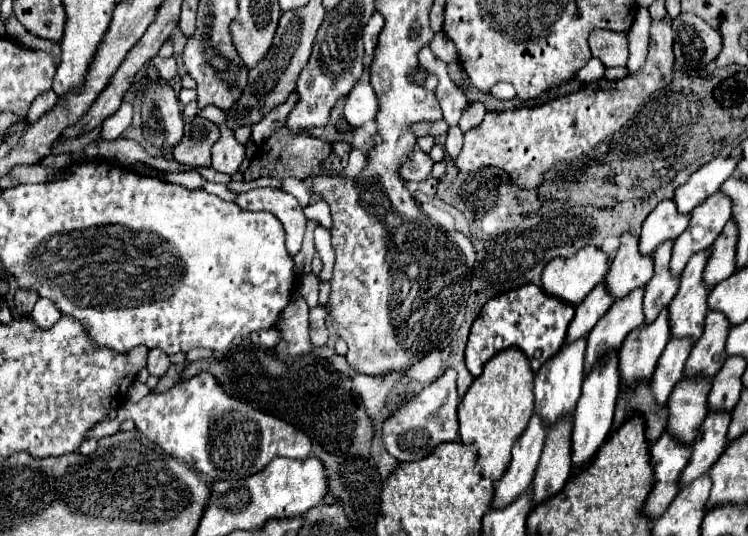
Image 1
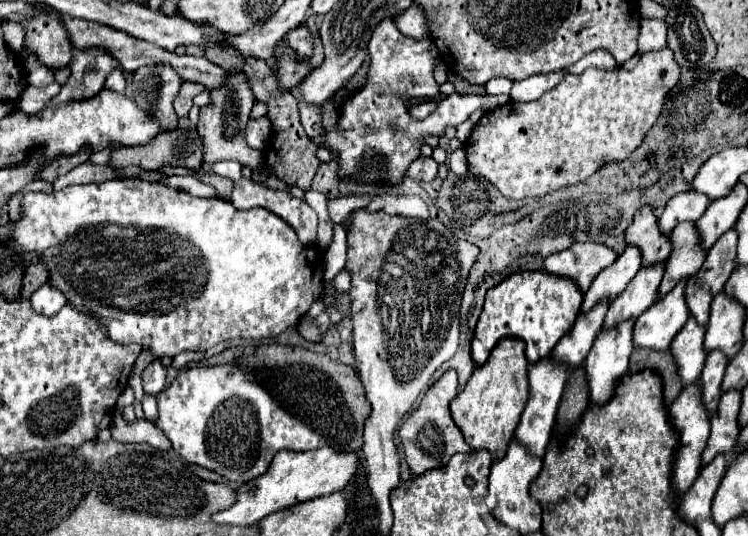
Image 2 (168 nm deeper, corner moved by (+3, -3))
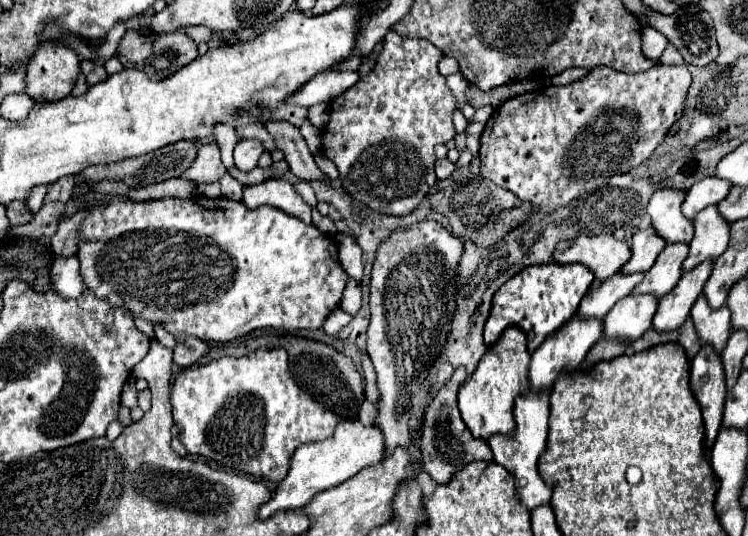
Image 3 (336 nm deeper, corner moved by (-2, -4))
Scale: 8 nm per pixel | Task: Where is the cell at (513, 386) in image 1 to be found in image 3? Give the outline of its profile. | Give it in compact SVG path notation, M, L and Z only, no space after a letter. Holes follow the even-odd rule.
M510 326L502 332L494 346L480 358L474 374L460 386L458 406L460 414L474 434L474 438L488 440L494 434L512 434L514 432L514 400L528 388L528 366L530 366L530 352L526 348L526 334Z

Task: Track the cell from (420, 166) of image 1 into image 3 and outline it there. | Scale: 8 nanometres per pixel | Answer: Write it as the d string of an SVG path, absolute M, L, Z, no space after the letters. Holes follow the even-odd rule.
M448 158L436 160L436 176L438 176L438 180L450 178L450 174L454 172L454 168L456 168L456 164L452 164Z

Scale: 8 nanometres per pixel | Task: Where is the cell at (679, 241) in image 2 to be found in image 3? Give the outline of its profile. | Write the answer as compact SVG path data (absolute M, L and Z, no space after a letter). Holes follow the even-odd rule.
M708 206L694 218L696 234L690 242L690 254L684 262L684 270L692 270L708 258L718 258L728 246L730 222L718 214L718 206Z

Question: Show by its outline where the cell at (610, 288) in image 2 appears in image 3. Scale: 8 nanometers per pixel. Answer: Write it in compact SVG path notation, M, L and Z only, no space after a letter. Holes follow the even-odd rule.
M652 226L646 230L638 230L632 236L632 258L622 268L622 272L624 274L648 272L652 268L652 264L656 262L658 254L664 250L664 246L666 246L666 240L658 238L658 234Z

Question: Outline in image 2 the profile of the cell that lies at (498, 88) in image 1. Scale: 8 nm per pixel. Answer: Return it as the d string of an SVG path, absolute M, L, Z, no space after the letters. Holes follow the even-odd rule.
M491 79L487 85L485 85L485 91L491 93L491 95L509 95L511 91L511 81L509 79Z

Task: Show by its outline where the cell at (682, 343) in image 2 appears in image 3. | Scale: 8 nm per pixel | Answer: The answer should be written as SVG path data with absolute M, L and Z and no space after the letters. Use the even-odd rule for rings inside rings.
M698 296L696 304L692 306L690 316L694 320L694 326L698 330L702 344L712 344L716 352L722 352L732 332L730 310L726 310L726 306L720 306L718 310L710 310L706 296Z

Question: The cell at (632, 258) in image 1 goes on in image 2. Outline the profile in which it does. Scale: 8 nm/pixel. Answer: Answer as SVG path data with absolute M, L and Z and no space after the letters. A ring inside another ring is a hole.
M641 207L635 213L633 223L625 231L625 243L627 245L637 245L641 251L643 267L663 263L669 253L671 253L671 243L669 237L661 235L657 229L657 215L653 213L651 207Z

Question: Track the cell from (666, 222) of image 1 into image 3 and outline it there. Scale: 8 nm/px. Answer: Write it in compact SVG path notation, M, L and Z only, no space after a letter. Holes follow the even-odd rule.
M706 176L700 182L696 182L686 196L686 202L682 204L682 212L686 218L694 218L700 210L704 210L710 204L718 204L726 194L730 192L730 182L722 182L718 176Z

